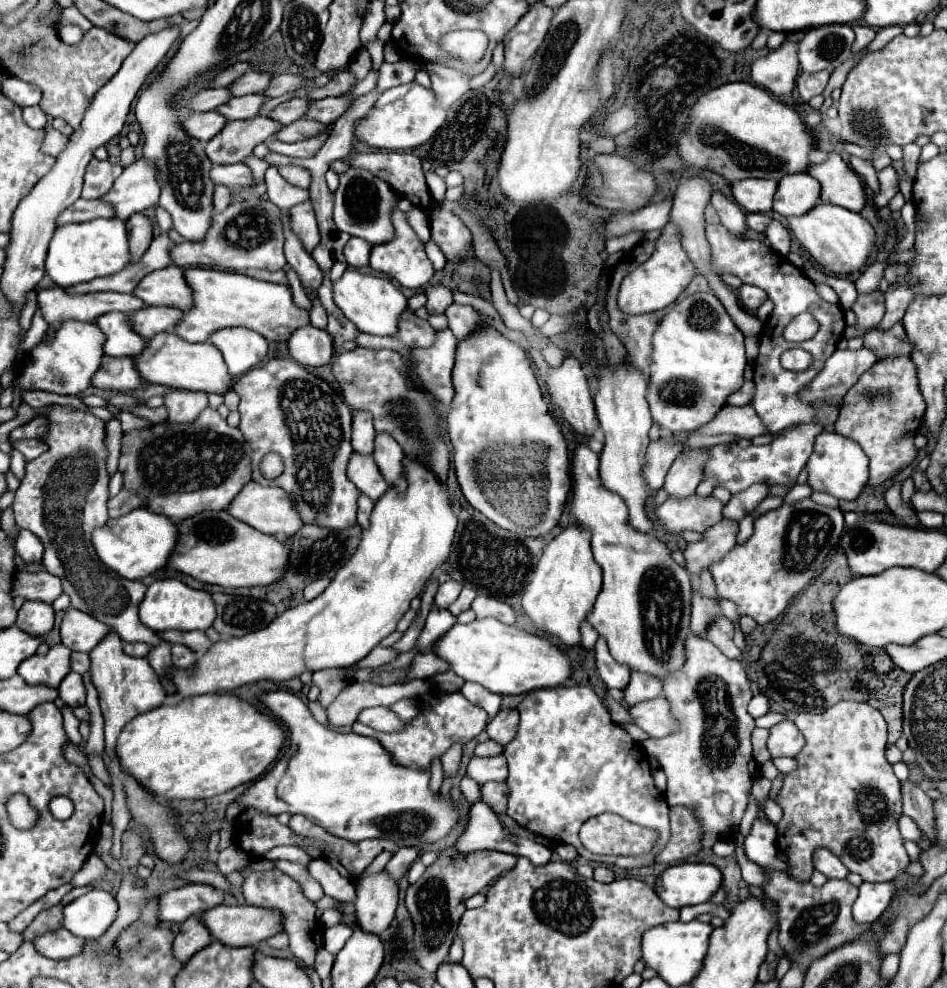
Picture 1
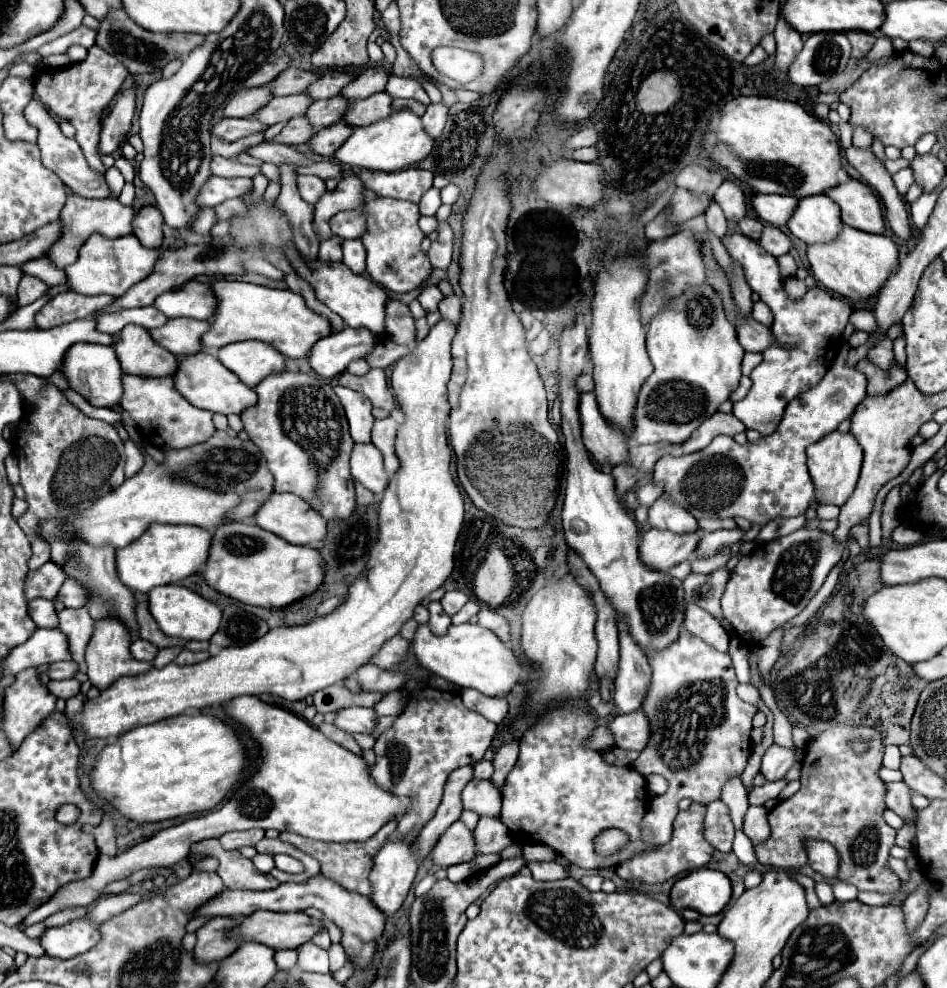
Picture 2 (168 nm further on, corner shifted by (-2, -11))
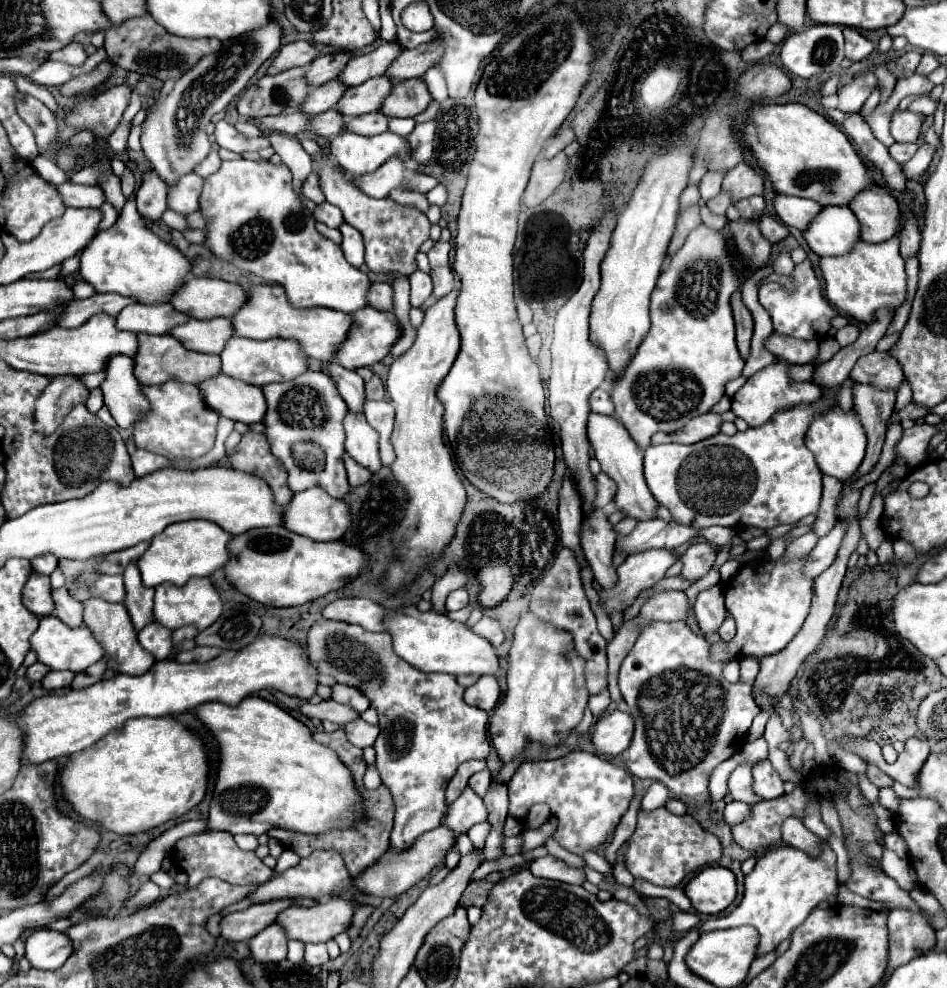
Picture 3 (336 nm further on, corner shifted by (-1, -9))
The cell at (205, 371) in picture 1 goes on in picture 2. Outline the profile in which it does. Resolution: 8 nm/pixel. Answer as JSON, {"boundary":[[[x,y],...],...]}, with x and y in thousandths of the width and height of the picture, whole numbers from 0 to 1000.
{"boundary":[[[212,355],[208,359],[197,359],[189,363],[191,363],[191,371],[187,373],[187,380],[183,380],[185,392],[191,398],[195,398],[195,404],[200,404],[206,412],[225,418],[244,420],[244,418],[257,418],[261,412],[267,412],[271,408],[271,398],[265,392],[259,392],[259,388],[254,388],[250,380],[238,376],[238,371],[233,371],[227,359]]]}

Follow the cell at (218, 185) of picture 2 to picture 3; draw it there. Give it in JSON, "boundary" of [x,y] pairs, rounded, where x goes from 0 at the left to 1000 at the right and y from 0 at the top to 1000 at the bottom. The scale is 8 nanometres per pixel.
{"boundary":[[[207,175],[194,177],[180,193],[177,193],[177,207],[180,212],[201,218],[203,214],[209,214],[211,210],[211,191],[215,187],[215,181]]]}

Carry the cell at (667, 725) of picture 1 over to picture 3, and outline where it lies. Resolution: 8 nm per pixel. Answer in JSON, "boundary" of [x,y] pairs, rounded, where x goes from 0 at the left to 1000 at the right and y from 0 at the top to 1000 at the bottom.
{"boundary":[[[646,720],[644,724],[636,726],[629,732],[625,754],[629,756],[631,762],[650,766],[659,762],[659,758],[663,758],[667,750],[667,738],[669,738],[667,724],[657,722],[657,720]]]}

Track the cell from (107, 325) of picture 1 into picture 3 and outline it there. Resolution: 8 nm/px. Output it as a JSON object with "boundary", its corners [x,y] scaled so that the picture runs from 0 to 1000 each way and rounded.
{"boundary":[[[146,339],[148,353],[141,361],[141,382],[150,386],[150,390],[167,390],[180,384],[188,384],[194,388],[211,388],[232,376],[232,361],[230,359],[215,359],[207,355],[199,355],[190,349],[188,343],[180,339]]]}

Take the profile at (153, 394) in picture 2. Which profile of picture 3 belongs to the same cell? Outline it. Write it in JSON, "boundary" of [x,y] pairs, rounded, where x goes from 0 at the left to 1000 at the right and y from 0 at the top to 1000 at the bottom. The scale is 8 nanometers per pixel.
{"boundary":[[[175,386],[173,390],[154,390],[150,392],[150,398],[158,406],[158,416],[152,424],[141,428],[144,452],[173,461],[177,465],[207,465],[224,454],[228,444],[228,428],[232,420],[213,406],[207,390],[194,390],[192,386]]]}

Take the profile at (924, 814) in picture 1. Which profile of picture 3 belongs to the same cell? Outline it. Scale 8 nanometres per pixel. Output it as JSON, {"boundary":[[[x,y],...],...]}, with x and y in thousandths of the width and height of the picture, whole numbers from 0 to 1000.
{"boundary":[[[917,774],[914,786],[917,786],[927,799],[931,799],[931,797],[942,797],[942,795],[944,795],[944,790],[942,790],[938,784],[933,784],[931,780],[927,780],[923,774]]]}

